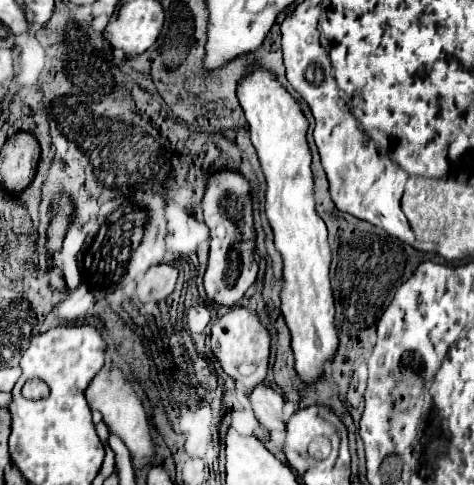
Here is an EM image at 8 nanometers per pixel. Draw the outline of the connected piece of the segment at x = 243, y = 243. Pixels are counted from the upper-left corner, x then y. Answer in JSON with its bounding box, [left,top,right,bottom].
[202,172,258,308]

